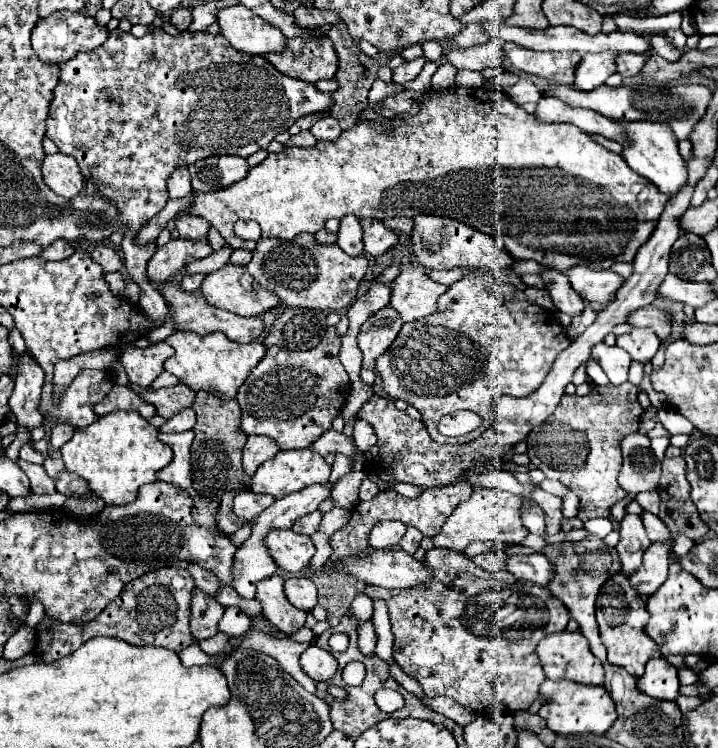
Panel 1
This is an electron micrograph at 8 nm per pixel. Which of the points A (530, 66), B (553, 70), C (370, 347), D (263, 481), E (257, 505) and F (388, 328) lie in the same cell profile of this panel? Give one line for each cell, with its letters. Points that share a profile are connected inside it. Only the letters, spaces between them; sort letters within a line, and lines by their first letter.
A B
C F
D
E

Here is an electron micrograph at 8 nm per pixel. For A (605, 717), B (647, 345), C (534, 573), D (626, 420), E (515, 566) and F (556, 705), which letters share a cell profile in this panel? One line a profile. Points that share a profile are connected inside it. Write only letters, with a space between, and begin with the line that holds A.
A F
B
C E
D

